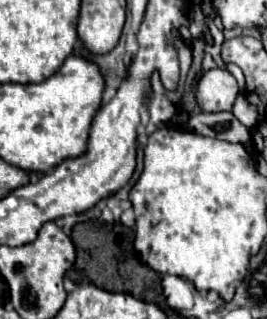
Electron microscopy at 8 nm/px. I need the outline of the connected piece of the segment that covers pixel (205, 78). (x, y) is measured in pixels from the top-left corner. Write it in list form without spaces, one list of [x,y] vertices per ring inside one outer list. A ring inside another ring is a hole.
[[[218,67],[204,71],[204,75],[200,77],[198,87],[196,87],[198,105],[206,113],[230,111],[236,95],[238,95],[238,83],[236,83],[234,75],[226,69],[218,69]]]

